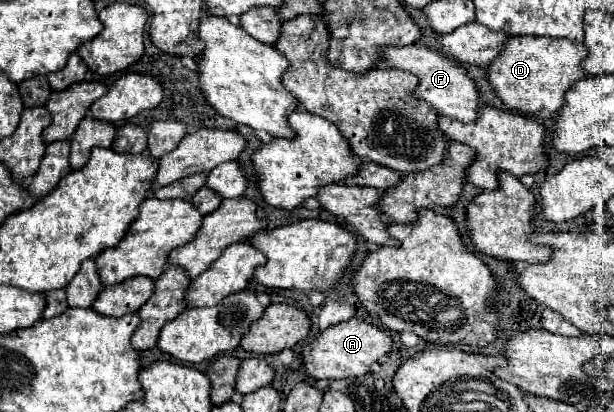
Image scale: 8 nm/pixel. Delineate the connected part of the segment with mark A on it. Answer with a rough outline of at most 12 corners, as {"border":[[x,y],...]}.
{"border":[[352,317],[302,347],[306,375],[360,377],[392,339]]}

